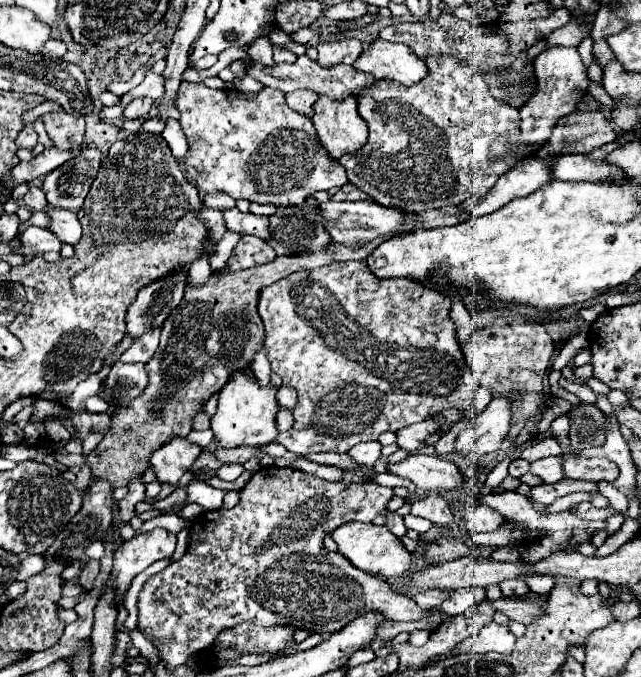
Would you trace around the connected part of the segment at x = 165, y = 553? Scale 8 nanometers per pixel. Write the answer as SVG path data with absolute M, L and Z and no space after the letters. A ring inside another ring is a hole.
M165 528L151 532L139 532L131 540L125 540L115 550L111 574L117 578L117 604L123 602L131 580L147 566L161 558L171 558L177 546L177 536Z

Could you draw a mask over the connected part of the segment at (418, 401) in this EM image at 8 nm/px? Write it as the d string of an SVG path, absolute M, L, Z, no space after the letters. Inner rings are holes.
M333 262L315 270L299 270L299 274L289 274L283 278L283 282L275 282L275 286L269 286L259 294L259 316L265 324L265 348L269 352L269 362L271 370L283 378L283 384L293 388L299 396L299 404L293 410L295 424L289 432L281 432L275 442L283 444L287 450L297 452L301 456L315 454L315 452L347 452L359 442L367 440L377 440L381 432L387 430L399 430L403 426L415 424L425 420L427 416L441 412L445 408L473 408L473 388L467 388L467 378L465 376L465 358L459 350L457 344L457 334L455 334L455 324L449 318L449 308L451 308L451 298L443 296L439 290L427 288L423 284L417 284L407 278L391 278L391 280L377 280L367 262Z

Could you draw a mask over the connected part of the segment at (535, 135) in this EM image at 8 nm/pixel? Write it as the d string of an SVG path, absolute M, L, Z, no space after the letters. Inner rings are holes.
M553 46L545 48L537 58L535 58L535 76L537 76L537 90L529 98L529 102L519 110L519 130L521 130L521 144L527 146L543 146L555 122L567 114L571 114L577 104L583 100L589 88L589 78L587 78L587 66L583 64L577 48L563 48L563 46Z

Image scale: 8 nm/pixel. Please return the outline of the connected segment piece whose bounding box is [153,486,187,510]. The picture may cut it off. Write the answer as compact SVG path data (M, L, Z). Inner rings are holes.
M187 486L178 487L172 494L166 498L153 503L155 509L163 510L176 504L182 504L187 499Z

